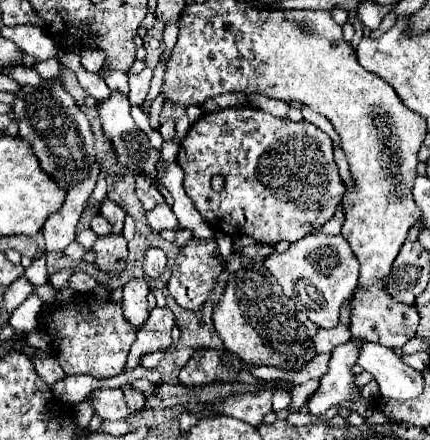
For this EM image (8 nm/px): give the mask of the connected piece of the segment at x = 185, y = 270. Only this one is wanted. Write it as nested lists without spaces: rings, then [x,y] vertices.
[[[191,238],[185,246],[179,248],[179,254],[173,264],[173,274],[167,282],[167,290],[181,308],[197,312],[209,300],[221,272],[223,272],[223,258],[219,254],[215,238],[209,238],[209,240]]]

